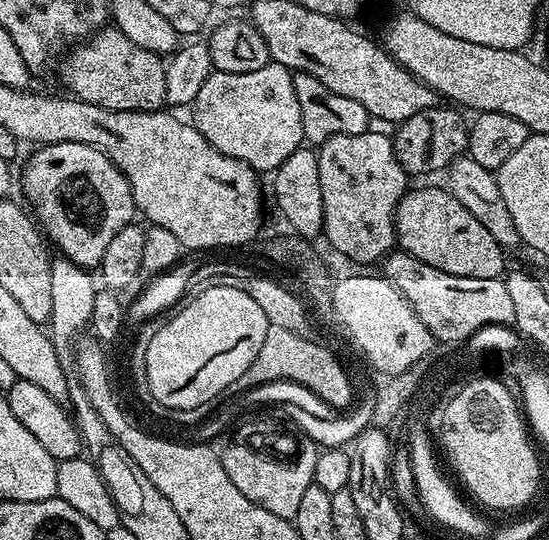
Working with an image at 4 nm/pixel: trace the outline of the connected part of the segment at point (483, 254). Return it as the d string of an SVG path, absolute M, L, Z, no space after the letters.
M416 187L405 191L396 207L396 241L403 250L409 251L418 261L426 261L426 265L434 265L434 269L442 269L442 273L454 273L458 277L486 277L498 279L505 274L505 248L494 241L494 236L478 222L478 217L466 209L455 199L452 192L440 187Z

